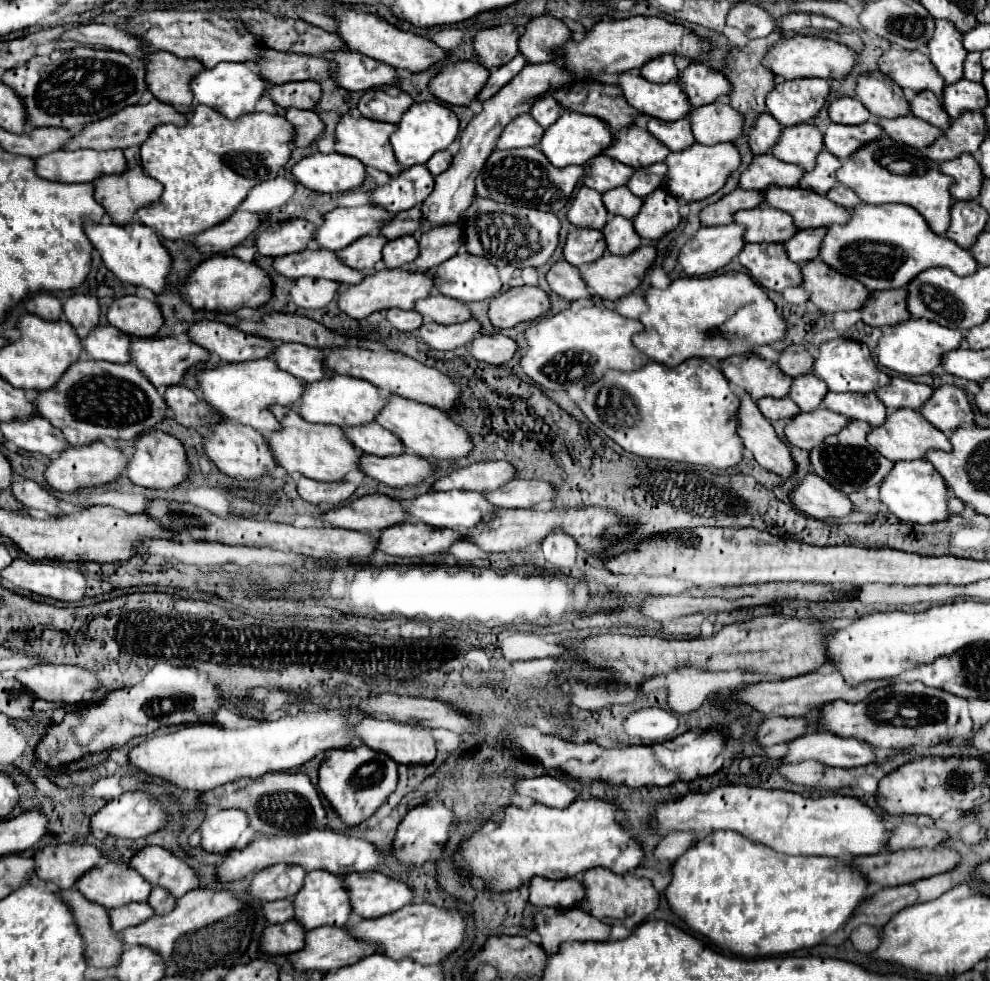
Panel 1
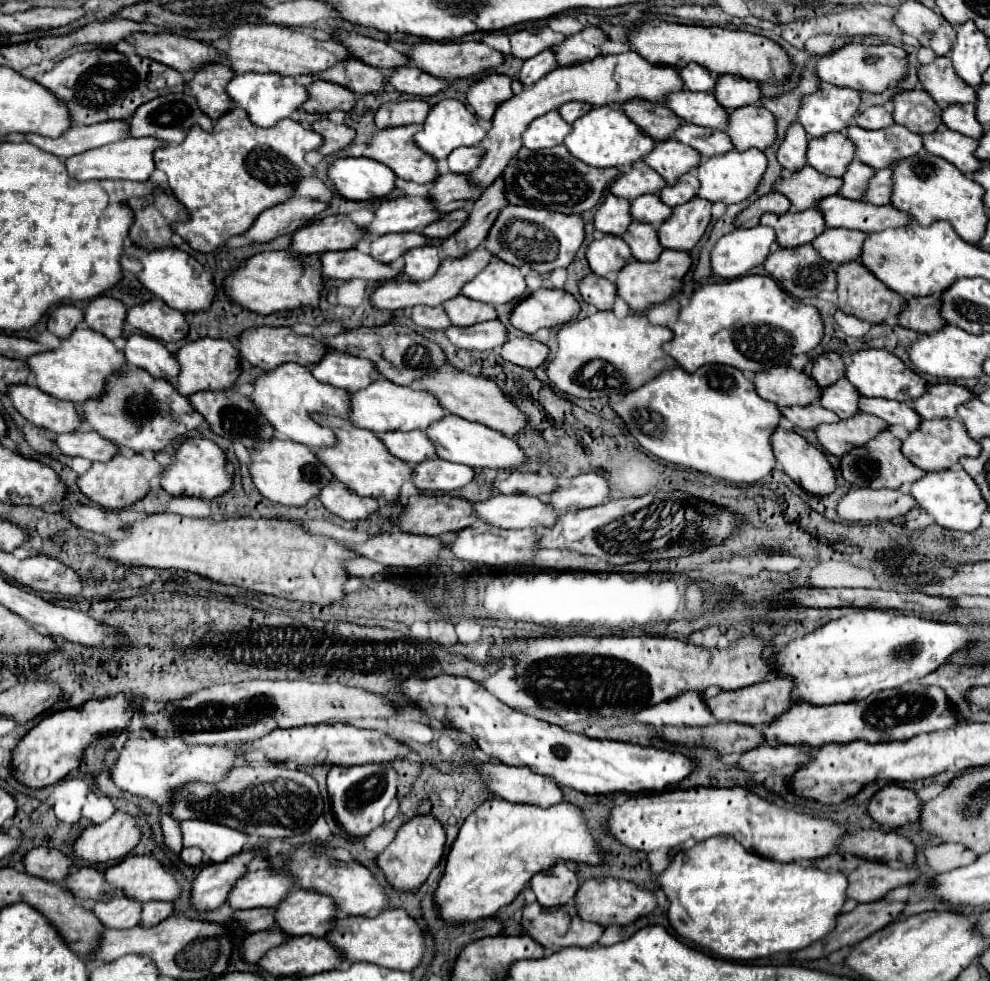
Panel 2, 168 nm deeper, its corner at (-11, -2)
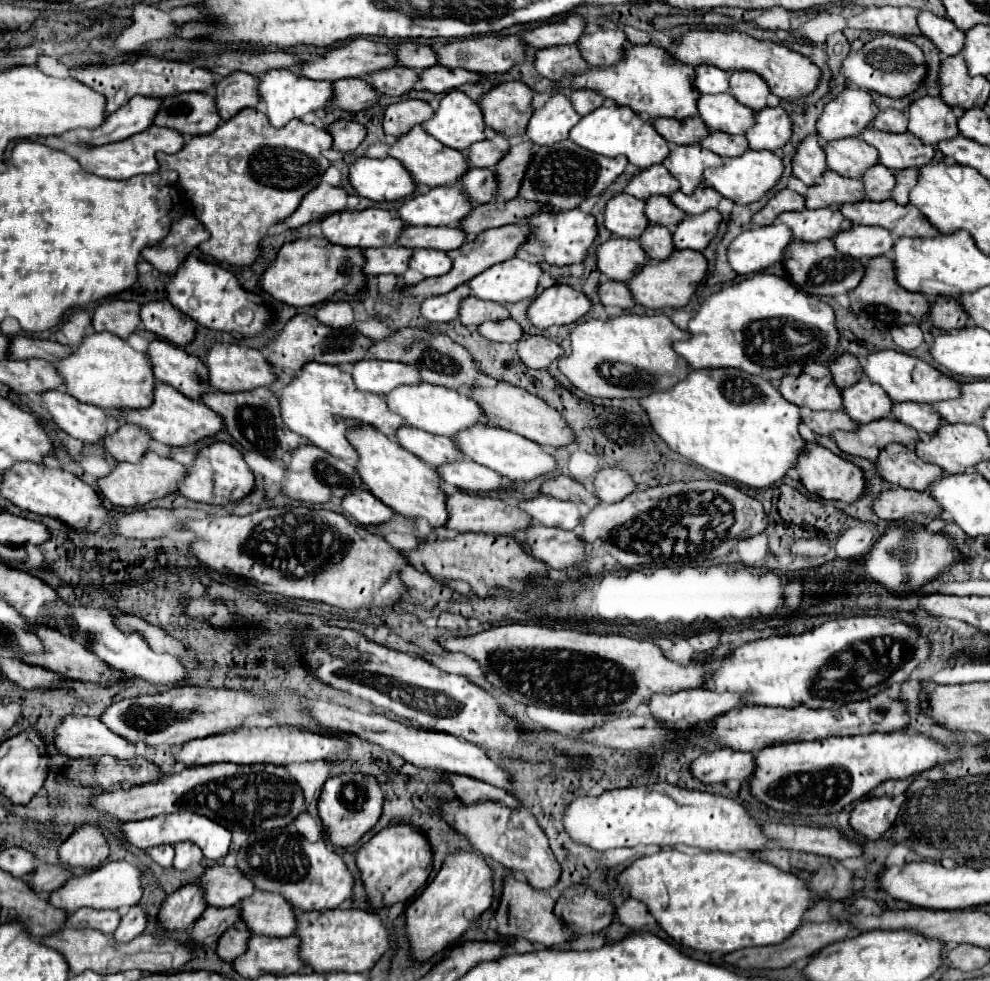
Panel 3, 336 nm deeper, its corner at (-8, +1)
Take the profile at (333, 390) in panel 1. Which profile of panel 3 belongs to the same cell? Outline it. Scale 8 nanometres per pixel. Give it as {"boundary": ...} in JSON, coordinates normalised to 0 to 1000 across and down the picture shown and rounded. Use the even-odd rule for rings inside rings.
{"boundary":[[[420,391],[420,393],[402,393],[398,400],[390,402],[390,410],[394,412],[396,420],[402,420],[412,434],[426,436],[436,442],[446,442],[453,446],[459,446],[463,440],[477,436],[481,432],[491,432],[489,430],[489,420],[471,402],[465,402],[463,398],[448,396],[448,393],[438,393],[438,391]]]}

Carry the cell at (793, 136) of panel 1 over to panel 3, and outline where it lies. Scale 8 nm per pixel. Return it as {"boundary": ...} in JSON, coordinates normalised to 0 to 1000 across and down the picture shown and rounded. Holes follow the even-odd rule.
{"boundary":[[[851,141],[832,149],[836,171],[855,181],[871,183],[873,175],[887,167],[887,153],[871,141]]]}

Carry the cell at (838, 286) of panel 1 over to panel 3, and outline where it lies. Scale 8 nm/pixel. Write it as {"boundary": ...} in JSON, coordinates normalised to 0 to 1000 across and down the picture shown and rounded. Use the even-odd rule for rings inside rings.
{"boundary":[[[895,261],[879,265],[879,269],[875,273],[875,281],[871,283],[869,292],[863,294],[857,302],[859,302],[859,308],[861,308],[861,318],[867,324],[881,326],[883,332],[889,334],[889,336],[901,336],[901,334],[911,332],[911,330],[929,328],[939,318],[939,308],[931,300],[917,298],[915,294],[911,294],[905,287],[903,267],[899,263],[895,263]]]}

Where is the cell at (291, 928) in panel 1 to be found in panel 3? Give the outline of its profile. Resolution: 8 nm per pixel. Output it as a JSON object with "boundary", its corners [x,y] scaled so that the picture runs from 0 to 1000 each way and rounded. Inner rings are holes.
{"boundary":[[[242,940],[234,942],[222,956],[220,956],[220,964],[218,964],[218,972],[228,979],[234,981],[238,975],[242,975],[244,970],[248,970],[248,962],[253,956],[253,948]]]}

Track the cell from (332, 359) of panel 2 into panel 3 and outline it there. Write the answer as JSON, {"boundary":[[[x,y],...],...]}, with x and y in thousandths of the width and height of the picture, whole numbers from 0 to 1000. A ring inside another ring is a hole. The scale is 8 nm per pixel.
{"boundary":[[[370,365],[354,373],[358,389],[364,398],[392,402],[406,391],[424,391],[424,379],[418,371]]]}

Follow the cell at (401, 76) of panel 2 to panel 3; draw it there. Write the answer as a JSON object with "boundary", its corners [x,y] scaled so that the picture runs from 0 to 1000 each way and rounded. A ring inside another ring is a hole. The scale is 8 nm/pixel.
{"boundary":[[[436,67],[436,69],[430,69],[426,71],[424,75],[424,82],[426,82],[426,88],[428,92],[434,92],[438,96],[444,96],[444,94],[455,94],[467,86],[473,86],[473,84],[485,84],[489,82],[491,77],[489,75],[483,75],[483,73],[475,73],[475,71],[467,71],[467,69],[461,69],[461,71],[455,71],[451,67]]]}

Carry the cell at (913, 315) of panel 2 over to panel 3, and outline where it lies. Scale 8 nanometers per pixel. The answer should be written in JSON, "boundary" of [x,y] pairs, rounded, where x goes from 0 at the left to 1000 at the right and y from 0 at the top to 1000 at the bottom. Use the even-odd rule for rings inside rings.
{"boundary":[[[945,304],[939,316],[939,326],[949,336],[970,336],[978,332],[978,320],[966,304]]]}

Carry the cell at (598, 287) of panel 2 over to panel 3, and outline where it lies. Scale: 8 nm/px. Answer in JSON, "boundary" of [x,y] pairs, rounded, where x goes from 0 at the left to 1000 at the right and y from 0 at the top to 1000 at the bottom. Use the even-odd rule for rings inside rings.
{"boundary":[[[610,287],[604,294],[604,302],[610,312],[624,312],[624,314],[640,314],[642,306],[636,300],[636,294],[632,287]]]}

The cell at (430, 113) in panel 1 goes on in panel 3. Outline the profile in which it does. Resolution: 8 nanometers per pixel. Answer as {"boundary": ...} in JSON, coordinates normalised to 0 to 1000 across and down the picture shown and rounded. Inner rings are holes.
{"boundary":[[[457,92],[444,102],[440,116],[426,126],[432,137],[459,153],[473,153],[479,145],[489,143],[489,122],[485,108],[465,92]]]}

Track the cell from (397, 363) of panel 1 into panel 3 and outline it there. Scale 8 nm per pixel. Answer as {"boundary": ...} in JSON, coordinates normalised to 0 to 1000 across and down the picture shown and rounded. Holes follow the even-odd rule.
{"boundary":[[[503,389],[501,393],[477,396],[471,402],[475,402],[475,406],[479,406],[487,414],[487,418],[493,424],[493,432],[497,432],[497,434],[505,434],[509,438],[521,440],[545,455],[564,457],[564,455],[574,455],[580,451],[580,440],[572,432],[568,422],[562,416],[558,416],[556,412],[552,412],[549,408],[545,408],[543,404],[539,404],[527,396],[515,393],[511,389]]]}

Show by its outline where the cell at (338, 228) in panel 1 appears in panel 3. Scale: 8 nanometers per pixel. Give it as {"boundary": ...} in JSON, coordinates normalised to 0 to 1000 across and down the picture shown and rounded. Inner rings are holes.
{"boundary":[[[461,188],[410,204],[402,218],[412,230],[463,230],[477,214],[475,202]]]}

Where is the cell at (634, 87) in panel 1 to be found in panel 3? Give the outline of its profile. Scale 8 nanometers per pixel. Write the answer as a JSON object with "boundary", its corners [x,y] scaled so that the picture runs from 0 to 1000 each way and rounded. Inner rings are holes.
{"boundary":[[[709,96],[705,102],[707,120],[725,135],[754,137],[764,126],[764,114],[747,106],[739,96]]]}

